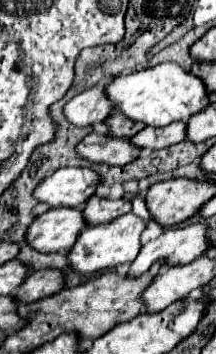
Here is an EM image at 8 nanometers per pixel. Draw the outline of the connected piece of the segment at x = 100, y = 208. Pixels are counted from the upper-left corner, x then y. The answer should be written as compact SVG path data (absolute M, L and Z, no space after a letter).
M92 195L90 201L86 203L84 209L84 217L88 221L88 225L100 225L100 223L108 223L124 213L132 211L132 203L130 199L104 199L98 195Z

